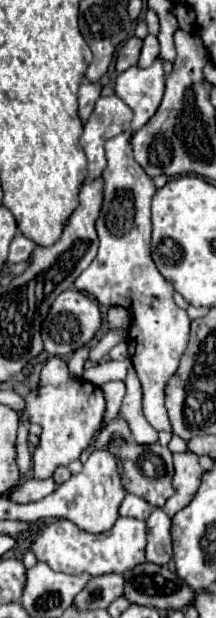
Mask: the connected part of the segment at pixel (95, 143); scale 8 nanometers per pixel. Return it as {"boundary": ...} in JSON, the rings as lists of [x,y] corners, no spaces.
{"boundary":[[[113,96],[99,98],[81,136],[81,146],[87,154],[87,178],[85,182],[93,182],[105,170],[105,142],[129,128],[133,112],[129,106]]]}

